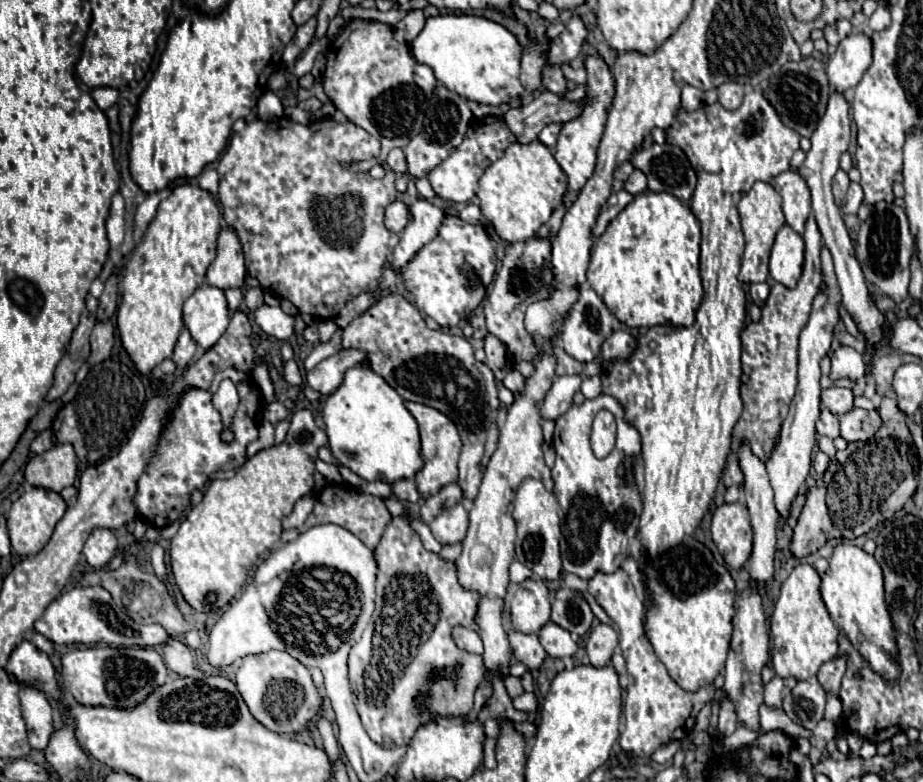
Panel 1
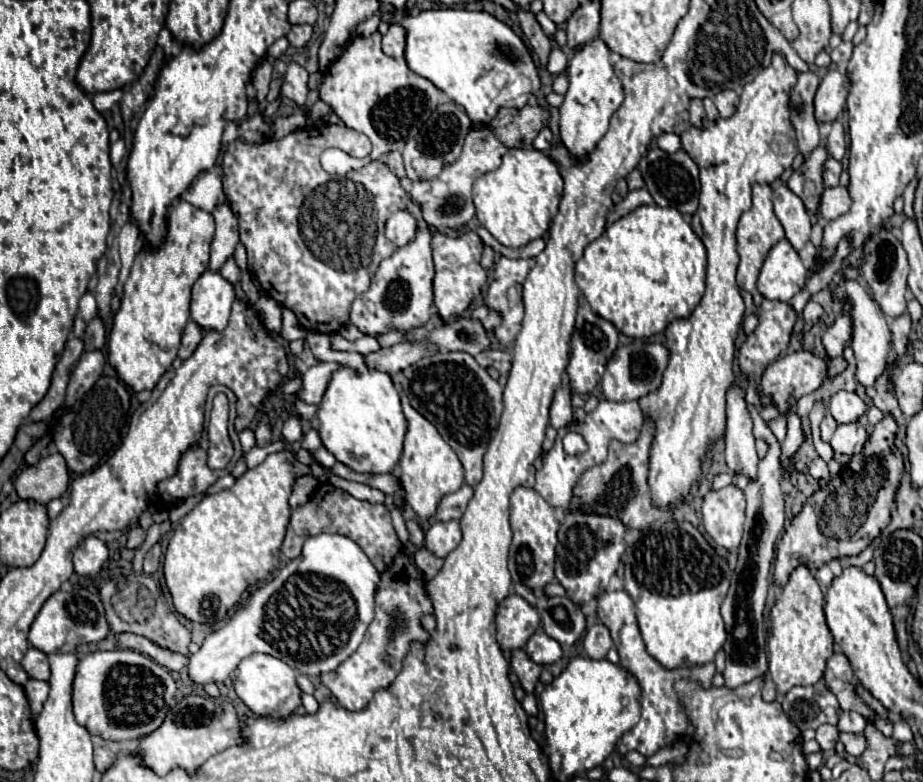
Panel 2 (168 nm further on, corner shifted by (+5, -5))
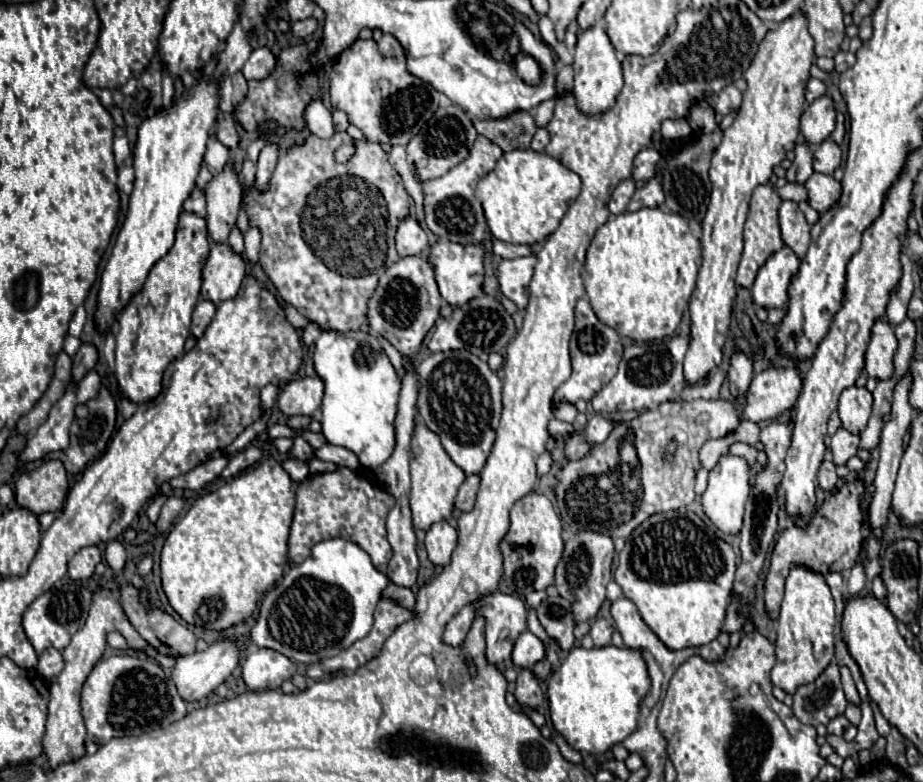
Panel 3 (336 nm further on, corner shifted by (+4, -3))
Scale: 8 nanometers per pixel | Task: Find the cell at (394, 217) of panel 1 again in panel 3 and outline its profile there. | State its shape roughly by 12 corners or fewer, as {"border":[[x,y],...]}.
{"border":[[411,216],[395,234],[399,256],[427,250],[427,234]]}

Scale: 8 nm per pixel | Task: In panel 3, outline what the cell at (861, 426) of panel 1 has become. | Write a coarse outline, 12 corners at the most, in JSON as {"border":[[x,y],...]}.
{"border":[[839,428],[831,438],[835,464],[859,450],[859,436]]}

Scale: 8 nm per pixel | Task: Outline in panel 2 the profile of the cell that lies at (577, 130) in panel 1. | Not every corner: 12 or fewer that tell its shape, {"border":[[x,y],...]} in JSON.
{"border":[[604,40],[568,62],[560,136],[582,158],[624,100]]}

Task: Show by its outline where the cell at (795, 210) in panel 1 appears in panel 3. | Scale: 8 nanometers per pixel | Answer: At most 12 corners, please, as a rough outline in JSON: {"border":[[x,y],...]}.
{"border":[[783,200],[779,224],[783,242],[803,258],[809,230],[797,202]]}

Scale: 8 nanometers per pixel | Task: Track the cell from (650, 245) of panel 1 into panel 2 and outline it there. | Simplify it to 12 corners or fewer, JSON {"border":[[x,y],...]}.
{"border":[[640,206],[576,262],[592,310],[650,338],[698,306],[706,248]]}

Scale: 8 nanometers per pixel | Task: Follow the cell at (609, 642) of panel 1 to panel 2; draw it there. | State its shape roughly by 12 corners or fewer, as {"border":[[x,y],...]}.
{"border":[[598,622],[584,636],[584,650],[594,660],[612,648],[610,630]]}

